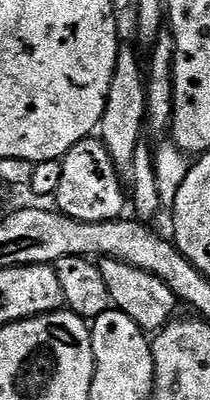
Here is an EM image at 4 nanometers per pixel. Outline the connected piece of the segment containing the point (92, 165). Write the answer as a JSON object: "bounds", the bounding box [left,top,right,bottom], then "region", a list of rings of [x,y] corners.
{"bounds":[52,139,128,222],"region":[[[101,139],[82,140],[76,146],[72,146],[72,150],[68,150],[61,161],[60,190],[56,190],[56,194],[52,197],[57,211],[80,222],[108,222],[123,219],[125,212],[122,211],[125,208],[127,211],[128,208],[128,192],[127,189],[126,192],[122,189],[123,177],[112,162]]]}

